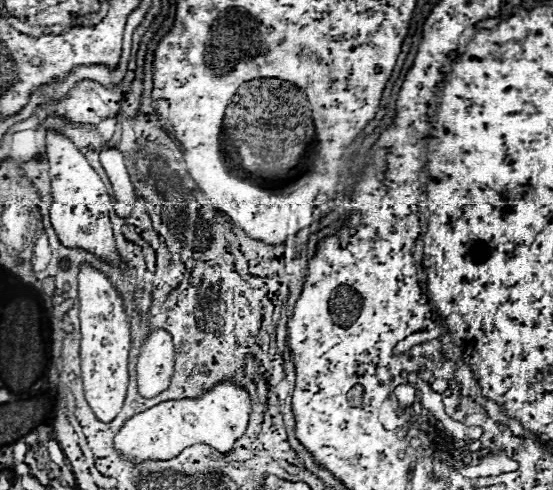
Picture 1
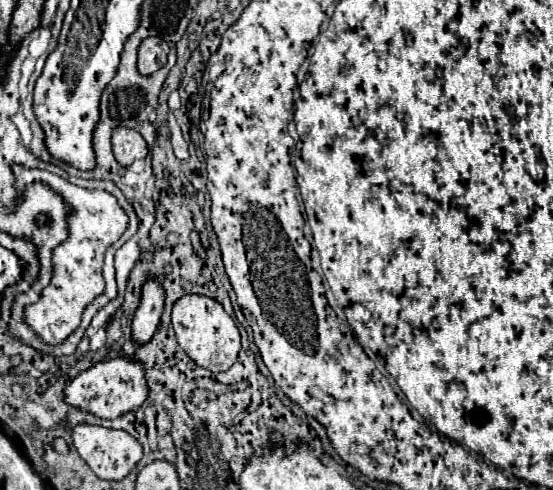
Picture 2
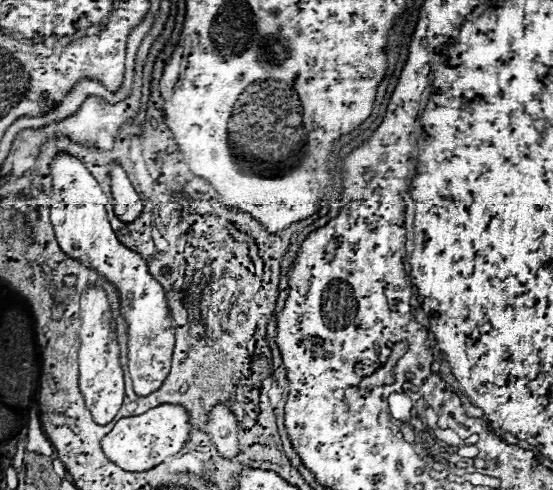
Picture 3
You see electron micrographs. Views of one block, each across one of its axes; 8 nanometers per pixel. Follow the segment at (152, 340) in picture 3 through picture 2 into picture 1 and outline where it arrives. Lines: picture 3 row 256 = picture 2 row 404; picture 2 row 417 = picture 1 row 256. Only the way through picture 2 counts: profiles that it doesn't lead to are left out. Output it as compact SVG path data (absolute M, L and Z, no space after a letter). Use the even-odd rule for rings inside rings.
M48 132L46 138L48 160L50 160L50 178L52 178L52 202L50 202L50 220L58 234L58 240L68 248L82 248L90 254L96 254L102 262L114 266L120 264L116 254L112 226L108 220L110 198L98 174L92 170L84 154L58 132Z

